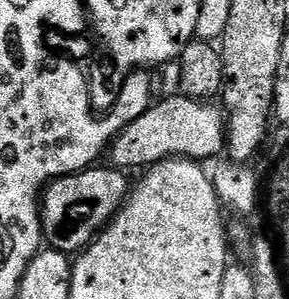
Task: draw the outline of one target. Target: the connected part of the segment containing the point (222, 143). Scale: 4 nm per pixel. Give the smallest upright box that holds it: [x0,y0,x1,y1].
[108,93,228,169]

